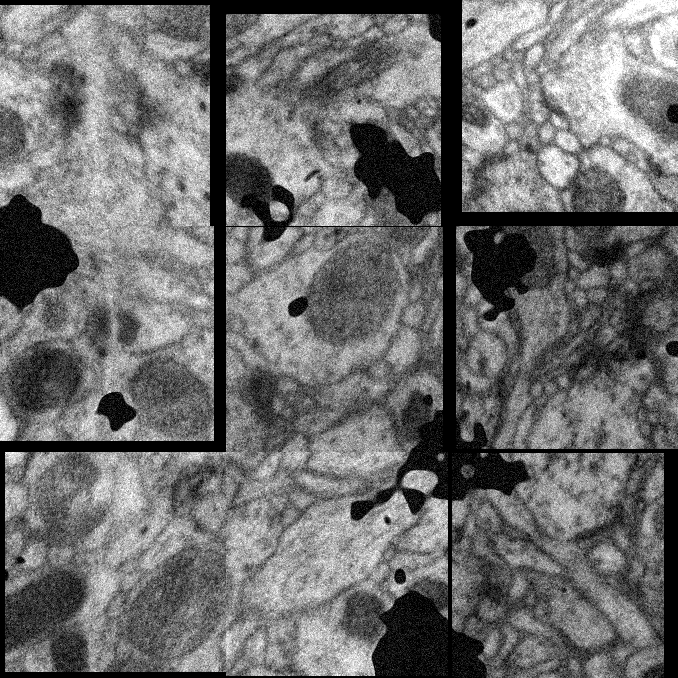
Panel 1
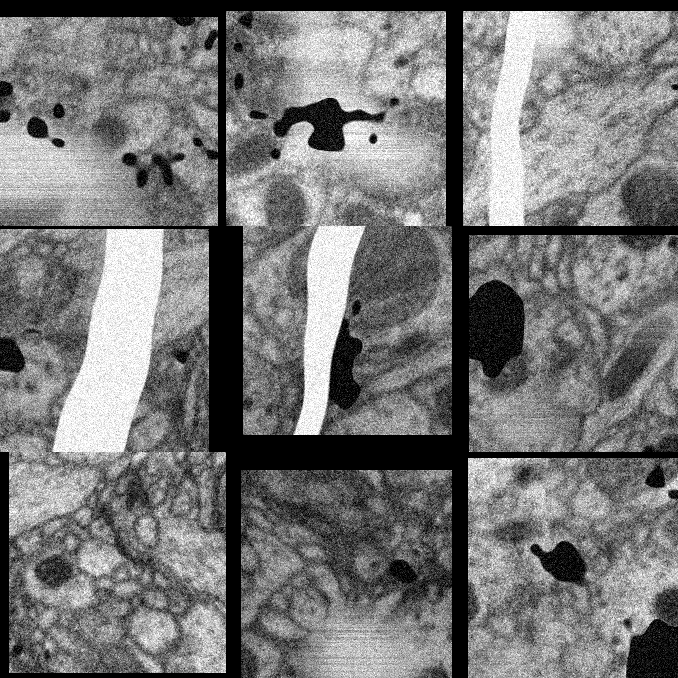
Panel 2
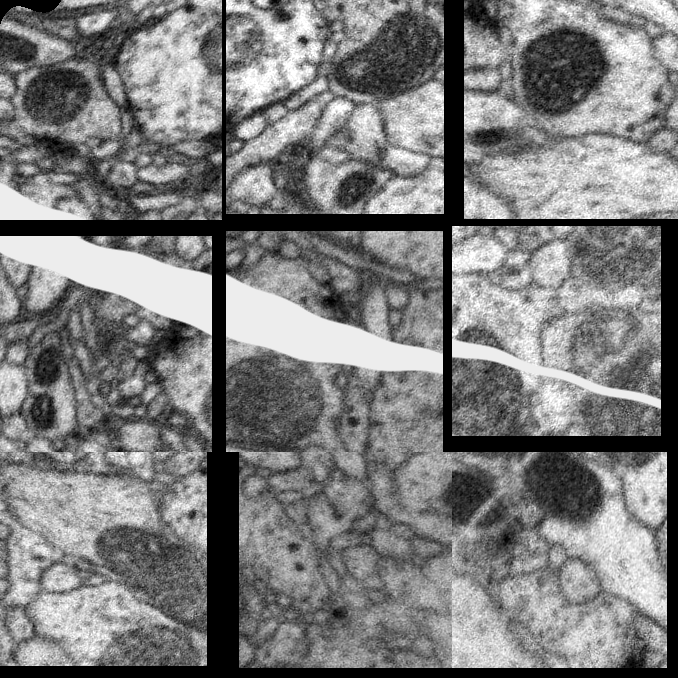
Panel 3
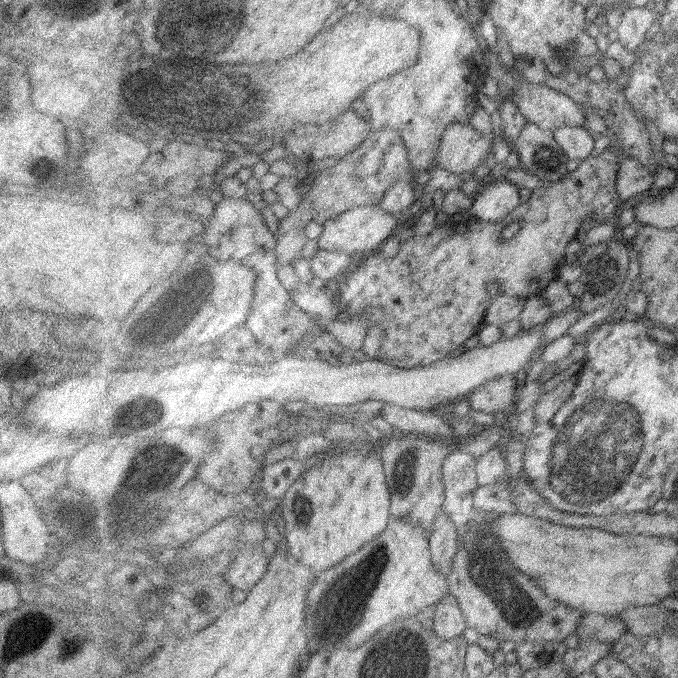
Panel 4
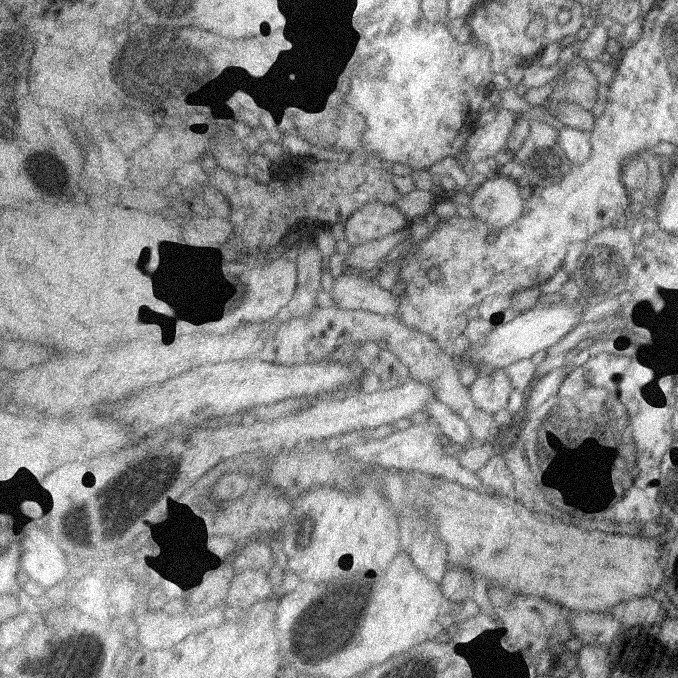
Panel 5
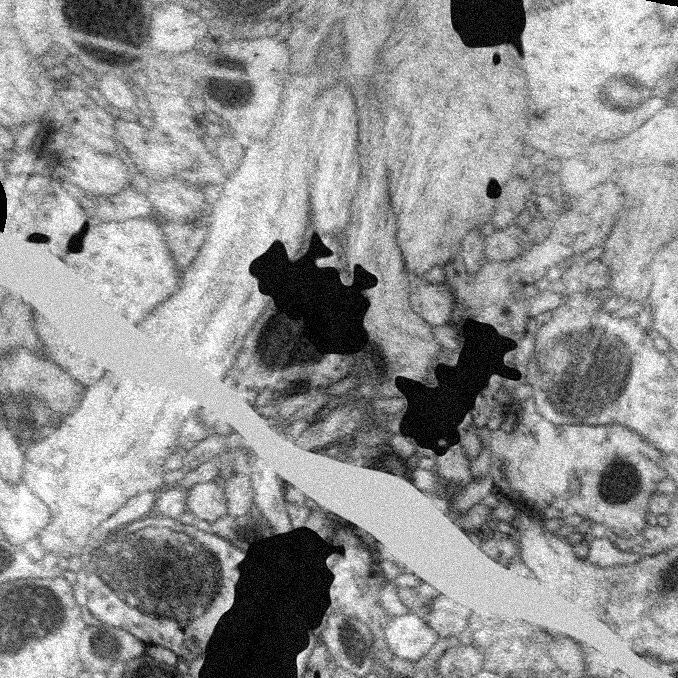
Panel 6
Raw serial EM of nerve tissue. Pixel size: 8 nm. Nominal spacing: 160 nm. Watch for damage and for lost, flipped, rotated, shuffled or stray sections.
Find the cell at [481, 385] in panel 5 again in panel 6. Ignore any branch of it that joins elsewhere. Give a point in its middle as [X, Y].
[205, 502]

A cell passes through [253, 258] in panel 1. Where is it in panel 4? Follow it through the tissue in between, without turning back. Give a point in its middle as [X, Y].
[363, 230]

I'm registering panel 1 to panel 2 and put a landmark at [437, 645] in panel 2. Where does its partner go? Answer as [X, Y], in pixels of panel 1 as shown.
[605, 398]

